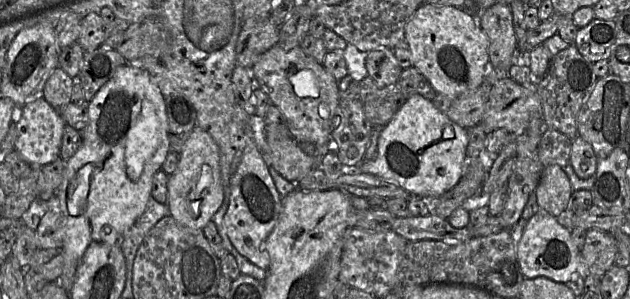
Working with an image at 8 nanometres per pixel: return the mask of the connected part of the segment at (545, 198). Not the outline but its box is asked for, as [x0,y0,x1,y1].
[535,165,572,217]

